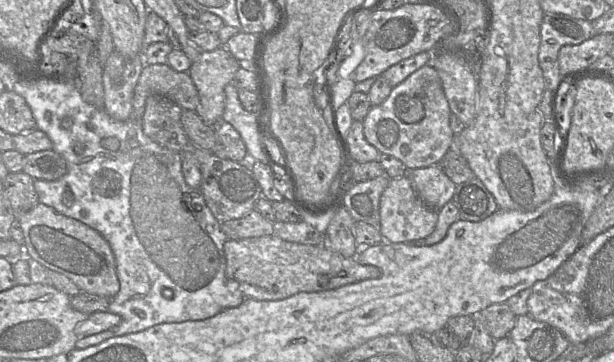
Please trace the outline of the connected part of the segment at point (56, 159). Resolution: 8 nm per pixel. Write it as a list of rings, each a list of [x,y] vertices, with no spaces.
[[[54,150],[38,151],[24,155],[23,170],[34,180],[55,181],[68,172],[65,158]]]

